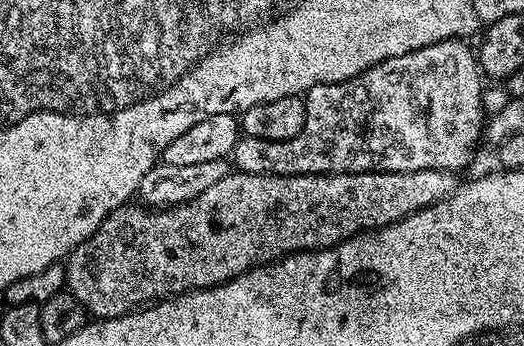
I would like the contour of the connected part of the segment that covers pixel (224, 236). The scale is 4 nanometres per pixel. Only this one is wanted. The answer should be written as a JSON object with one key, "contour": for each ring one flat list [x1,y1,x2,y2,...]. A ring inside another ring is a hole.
{"contour":[[430,169,429,171,393,171,392,173,310,173,309,175,253,175,252,173,240,173,230,171,223,179,218,180,213,187,206,188,195,199,189,199,180,205,170,207,148,207,142,203,128,203,120,209,115,209,104,219,101,227,89,239,85,239,73,252,65,258,67,267,66,292,69,292,83,305,86,312,95,319,108,317,124,317,126,313,136,312,156,301,166,301,179,293,188,293,194,289,208,289,214,285,225,283,237,275,241,275,250,269,256,269,258,265,269,265,288,253,306,253,316,249,328,249,339,245,345,239,356,237,358,233,369,233,373,229,380,229,386,225,392,225,394,221,405,219,411,213,427,209,438,201,444,201,454,189,459,188,461,181,455,173]]}

